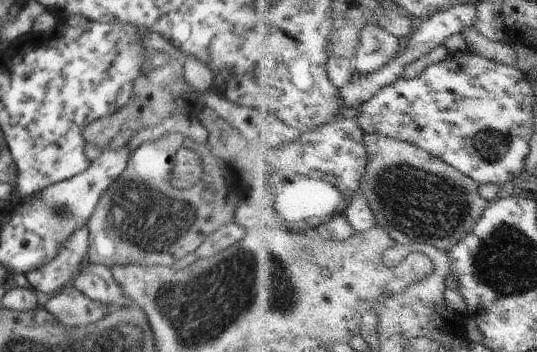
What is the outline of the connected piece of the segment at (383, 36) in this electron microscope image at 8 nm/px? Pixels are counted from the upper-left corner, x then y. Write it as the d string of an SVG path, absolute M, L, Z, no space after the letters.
M371 22L361 36L361 47L353 59L355 70L363 76L375 74L389 65L398 55L404 40Z

